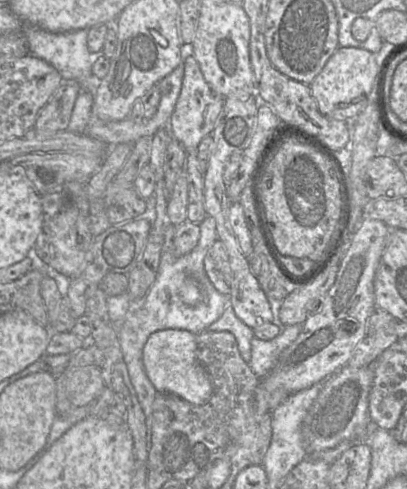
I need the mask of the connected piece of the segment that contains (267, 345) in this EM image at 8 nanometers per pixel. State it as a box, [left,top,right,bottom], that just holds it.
[249,324,303,378]

